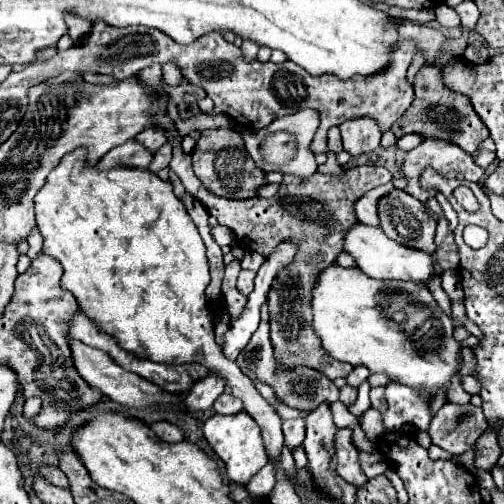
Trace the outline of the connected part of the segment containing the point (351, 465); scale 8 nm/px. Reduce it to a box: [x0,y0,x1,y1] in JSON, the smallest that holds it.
[334,429,368,489]

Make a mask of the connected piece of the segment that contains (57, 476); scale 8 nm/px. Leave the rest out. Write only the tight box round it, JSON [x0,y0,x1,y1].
[40,465,68,489]

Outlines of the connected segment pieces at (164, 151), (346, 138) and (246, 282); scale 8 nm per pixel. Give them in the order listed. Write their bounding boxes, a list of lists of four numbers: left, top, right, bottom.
[[148,145,172,173],[340,117,380,159],[236,271,256,295]]

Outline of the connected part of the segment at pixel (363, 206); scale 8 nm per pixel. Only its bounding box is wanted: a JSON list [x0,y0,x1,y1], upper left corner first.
[354,181,393,227]

